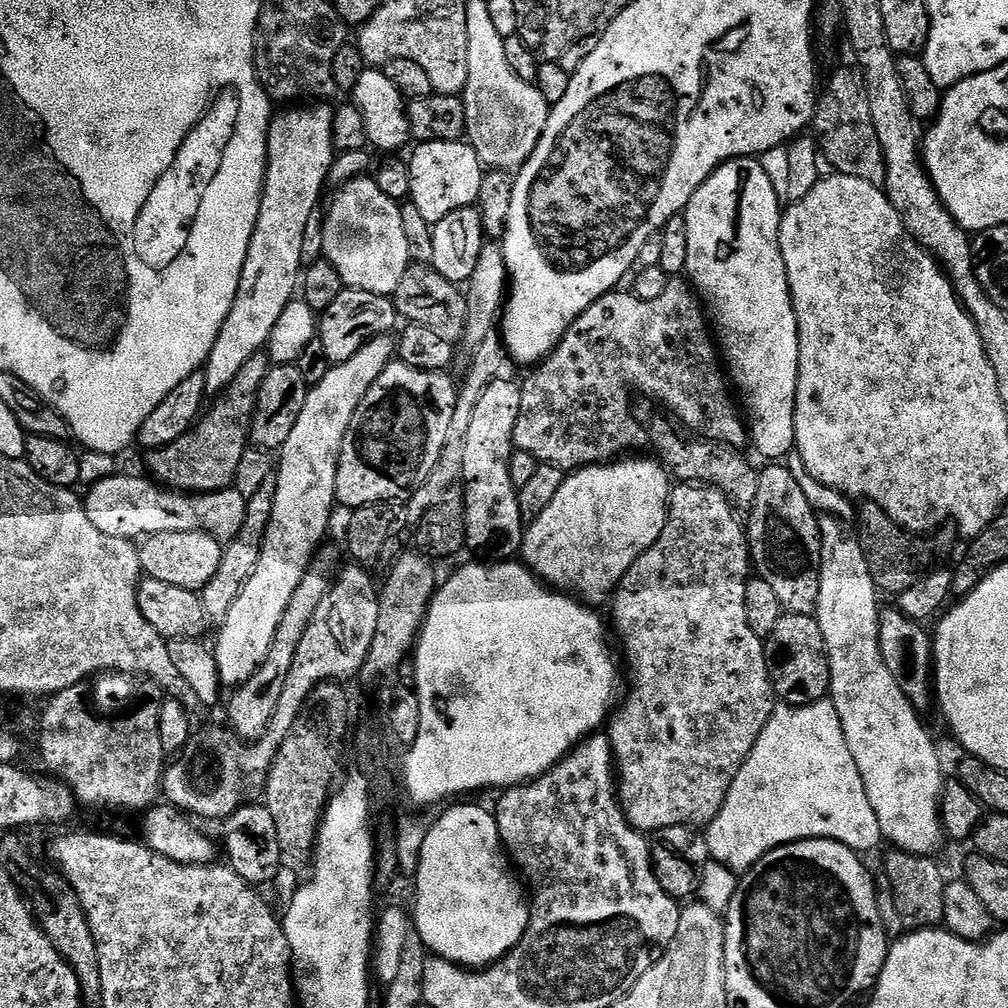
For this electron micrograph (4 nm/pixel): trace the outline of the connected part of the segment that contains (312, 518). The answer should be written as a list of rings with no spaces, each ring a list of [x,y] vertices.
[[[391,335],[379,336],[366,342],[366,346],[362,346],[362,350],[354,354],[354,358],[346,358],[346,362],[334,364],[326,374],[326,378],[322,378],[322,382],[309,387],[306,406],[302,406],[302,414],[298,417],[294,431],[290,433],[290,438],[286,438],[283,448],[278,453],[278,471],[274,476],[276,481],[274,510],[270,518],[270,526],[266,530],[262,554],[258,558],[258,570],[250,574],[242,594],[238,594],[238,602],[234,602],[230,614],[226,614],[224,623],[219,625],[217,631],[220,633],[216,636],[214,653],[221,685],[239,686],[246,683],[270,654],[274,634],[278,634],[278,626],[282,622],[282,614],[286,614],[286,606],[290,606],[290,598],[294,598],[294,590],[298,590],[298,582],[302,582],[306,570],[321,547],[320,539],[328,532],[328,523],[332,520],[332,508],[334,509],[336,504],[336,471],[346,430],[362,398],[366,398],[370,386],[378,382],[378,374],[382,374],[382,370],[386,370],[386,366],[393,363],[397,356],[397,341]]]

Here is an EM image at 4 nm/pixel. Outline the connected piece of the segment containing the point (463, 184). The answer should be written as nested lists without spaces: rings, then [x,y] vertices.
[[[463,139],[440,140],[417,143],[414,148],[412,160],[407,161],[410,170],[410,203],[418,206],[418,211],[428,224],[436,225],[447,215],[477,203],[486,169],[471,144]]]

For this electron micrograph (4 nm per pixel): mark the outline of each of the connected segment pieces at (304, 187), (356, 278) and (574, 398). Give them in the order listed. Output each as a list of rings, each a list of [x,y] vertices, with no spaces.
[[[316,102],[311,106],[289,108],[292,108],[289,112],[277,111],[273,115],[272,125],[268,127],[268,174],[264,177],[264,197],[260,200],[258,222],[250,238],[232,309],[230,314],[226,314],[226,322],[222,322],[222,330],[202,369],[209,394],[225,392],[234,378],[238,378],[238,370],[242,370],[250,358],[265,351],[270,333],[278,323],[278,318],[282,318],[282,310],[286,310],[286,306],[297,295],[302,280],[302,242],[306,226],[317,215],[316,203],[326,189],[332,161],[338,155],[334,146],[334,108],[331,103]]]
[[[365,174],[356,179],[339,185],[336,197],[328,208],[328,213],[322,216],[324,233],[322,246],[323,259],[338,270],[346,288],[366,290],[370,294],[391,297],[398,290],[398,282],[402,282],[402,274],[406,274],[409,264],[413,263],[412,255],[406,242],[406,226],[402,226],[401,205],[391,200],[382,190],[378,190],[375,179]]]
[[[684,278],[669,279],[665,292],[653,300],[638,298],[631,291],[620,291],[613,290],[598,298],[594,306],[587,308],[568,327],[552,355],[535,370],[529,371],[532,373],[520,389],[522,406],[513,445],[532,455],[539,463],[553,464],[565,470],[607,464],[613,458],[623,457],[631,453],[628,452],[631,448],[646,444],[645,425],[636,421],[628,405],[628,388],[633,388],[652,400],[660,400],[661,406],[669,408],[673,412],[671,415],[693,437],[743,449],[743,444],[747,445],[750,440],[748,426],[730,391],[705,309],[691,283]]]

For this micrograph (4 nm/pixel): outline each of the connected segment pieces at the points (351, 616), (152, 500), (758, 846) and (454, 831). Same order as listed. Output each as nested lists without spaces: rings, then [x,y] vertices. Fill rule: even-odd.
[[[349,563],[339,569],[332,589],[326,598],[322,598],[322,602],[318,602],[318,610],[314,610],[314,618],[310,618],[310,626],[306,626],[306,634],[302,634],[302,642],[298,642],[290,674],[286,674],[286,686],[282,690],[278,710],[264,737],[253,744],[242,743],[240,737],[227,727],[212,728],[200,737],[197,735],[194,740],[196,753],[185,760],[177,759],[177,764],[169,763],[164,769],[162,792],[172,799],[169,801],[175,807],[193,817],[205,816],[208,820],[223,821],[241,806],[244,780],[252,776],[257,786],[265,783],[279,747],[295,726],[314,689],[328,681],[345,682],[363,673],[370,646],[374,646],[374,630],[378,630],[380,588],[378,580],[376,584],[365,565]]]
[[[120,472],[89,487],[85,508],[90,522],[111,537],[138,540],[154,533],[206,532],[216,540],[233,540],[245,522],[247,497],[235,487],[222,491],[185,493],[166,489],[147,477],[130,477]]]
[[[831,699],[801,708],[780,706],[773,711],[754,750],[742,770],[738,770],[722,810],[718,810],[712,823],[707,825],[706,839],[709,857],[735,874],[749,872],[770,850],[799,840],[837,840],[861,854],[882,844],[878,814],[874,814],[874,806],[870,806],[870,798],[866,798],[858,766],[854,766],[850,746],[846,746],[846,734],[842,734]]]
[[[464,802],[453,803],[456,804],[453,808],[446,809],[436,821],[427,825],[421,864],[414,879],[414,931],[432,956],[440,956],[461,968],[479,970],[501,960],[520,941],[528,925],[530,900],[525,885],[518,879],[505,853],[495,815],[480,804],[460,803]]]

